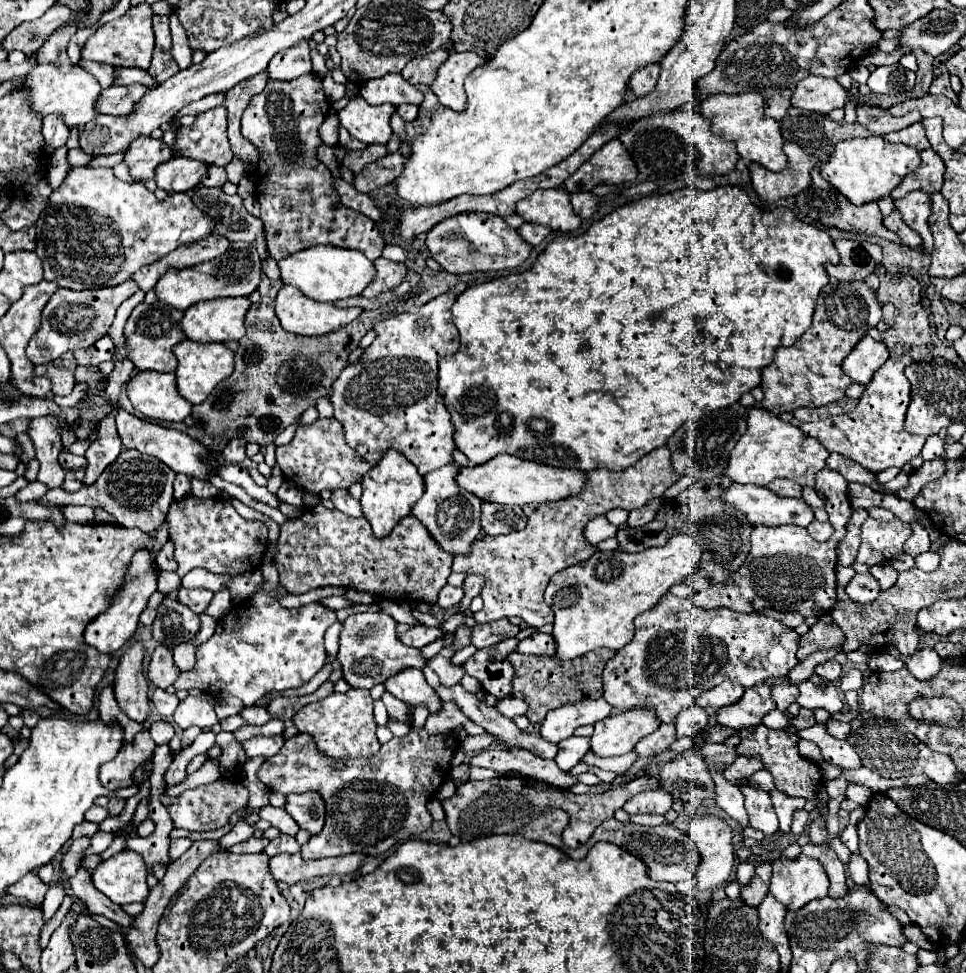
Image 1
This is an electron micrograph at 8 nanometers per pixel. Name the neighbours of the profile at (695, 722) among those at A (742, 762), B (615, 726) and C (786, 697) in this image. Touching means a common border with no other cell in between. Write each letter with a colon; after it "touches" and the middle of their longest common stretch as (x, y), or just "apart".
A: apart
B: apart
C: apart

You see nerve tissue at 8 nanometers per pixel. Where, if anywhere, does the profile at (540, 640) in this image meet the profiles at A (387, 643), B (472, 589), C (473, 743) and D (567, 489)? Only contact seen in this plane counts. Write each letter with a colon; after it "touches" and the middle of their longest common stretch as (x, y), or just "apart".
A: apart
B: apart
C: apart
D: apart

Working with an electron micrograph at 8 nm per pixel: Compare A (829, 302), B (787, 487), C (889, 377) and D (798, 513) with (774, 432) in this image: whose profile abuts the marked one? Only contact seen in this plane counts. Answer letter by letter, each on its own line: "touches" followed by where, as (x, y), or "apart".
A: touches (768, 410)
B: touches (785, 478)
C: touches (813, 438)
D: touches (749, 483)

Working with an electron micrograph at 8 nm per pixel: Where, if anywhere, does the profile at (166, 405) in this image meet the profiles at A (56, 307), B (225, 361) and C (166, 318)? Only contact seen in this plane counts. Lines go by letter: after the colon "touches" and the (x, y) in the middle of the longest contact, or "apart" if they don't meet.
A: apart
B: touches (179, 392)
C: touches (157, 370)

